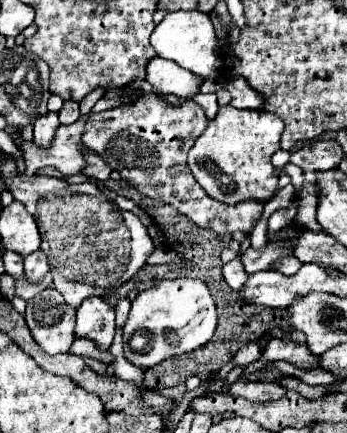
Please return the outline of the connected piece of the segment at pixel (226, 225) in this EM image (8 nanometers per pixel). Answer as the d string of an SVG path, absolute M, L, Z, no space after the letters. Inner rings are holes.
M145 93L142 97L138 97L134 103L122 103L118 107L106 109L102 113L90 115L86 121L86 129L82 133L82 143L86 147L90 147L92 151L96 151L114 171L118 171L122 175L124 181L128 181L142 195L172 205L178 213L186 215L198 227L208 227L208 229L216 231L218 235L234 233L234 231L250 233L262 217L262 211L264 211L262 201L242 201L242 205L224 205L220 201L206 197L204 189L200 185L196 185L192 173L184 171L184 169L188 169L186 155L188 155L190 147L194 145L194 139L206 129L206 125L208 125L206 113L198 103L184 101L178 107L170 107L170 103L162 95Z

